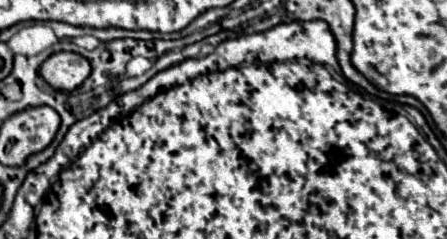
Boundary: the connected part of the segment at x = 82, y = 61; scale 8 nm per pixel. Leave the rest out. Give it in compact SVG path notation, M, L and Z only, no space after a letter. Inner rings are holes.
M55 53L39 69L39 75L57 91L75 91L91 75L91 63L79 53Z

